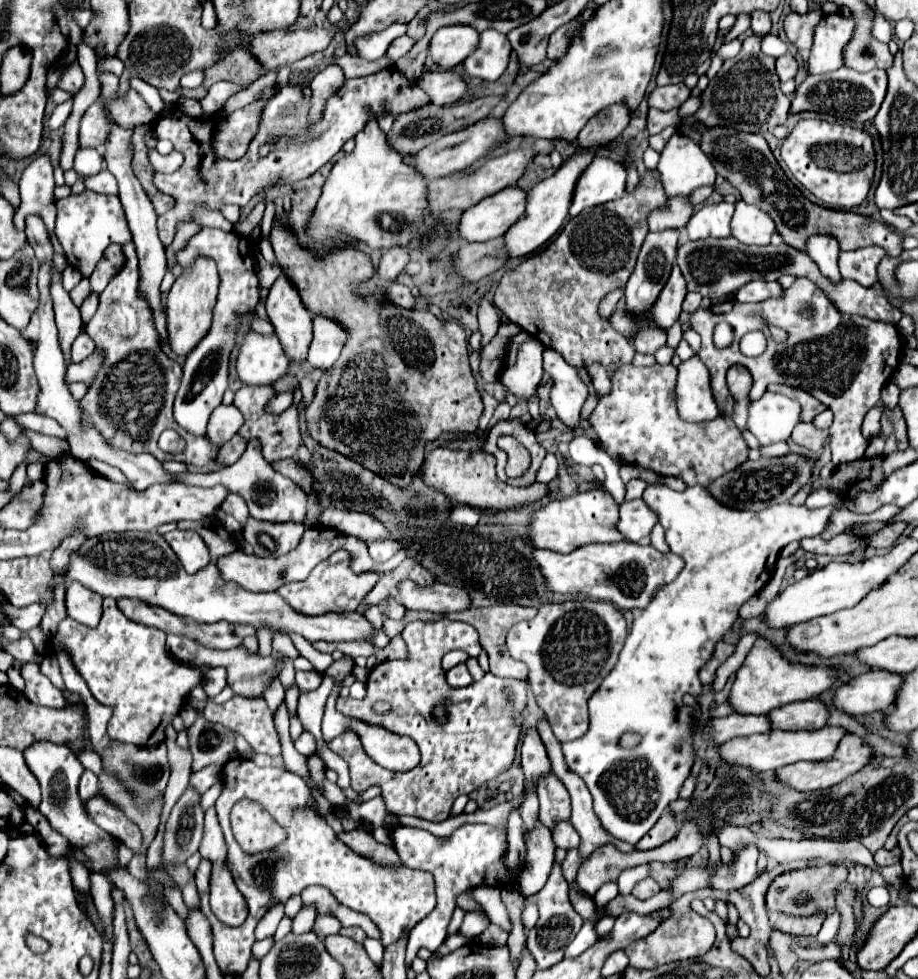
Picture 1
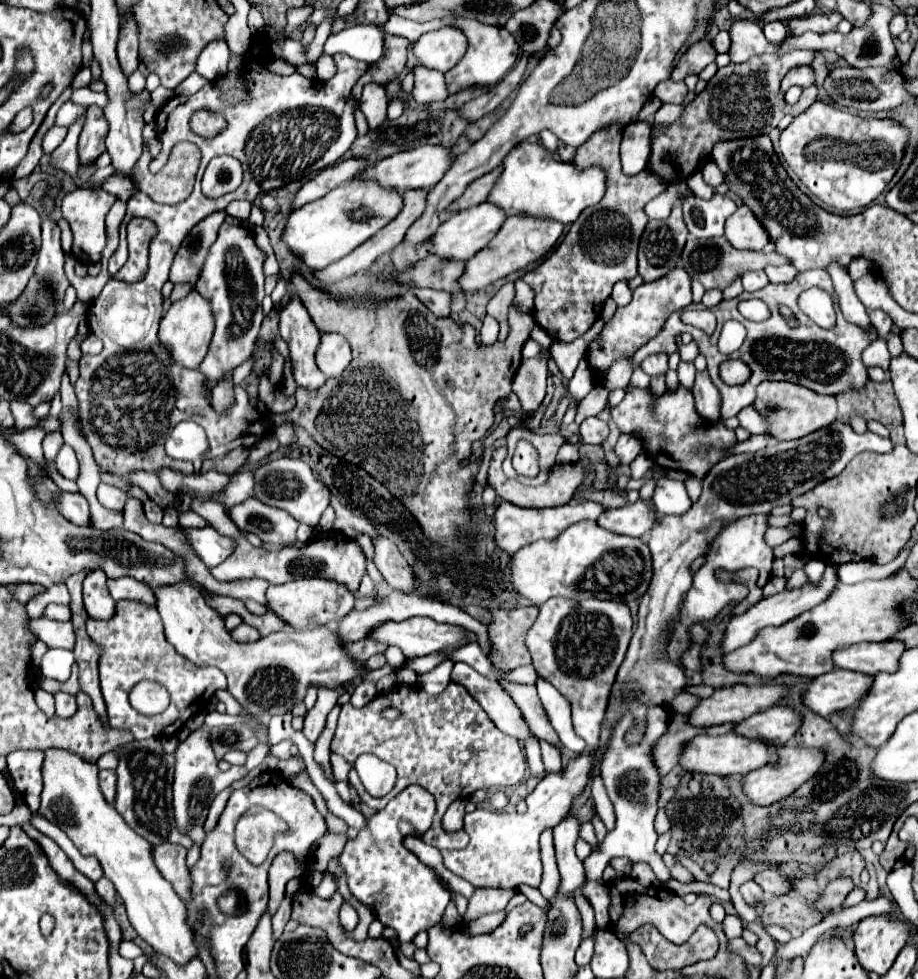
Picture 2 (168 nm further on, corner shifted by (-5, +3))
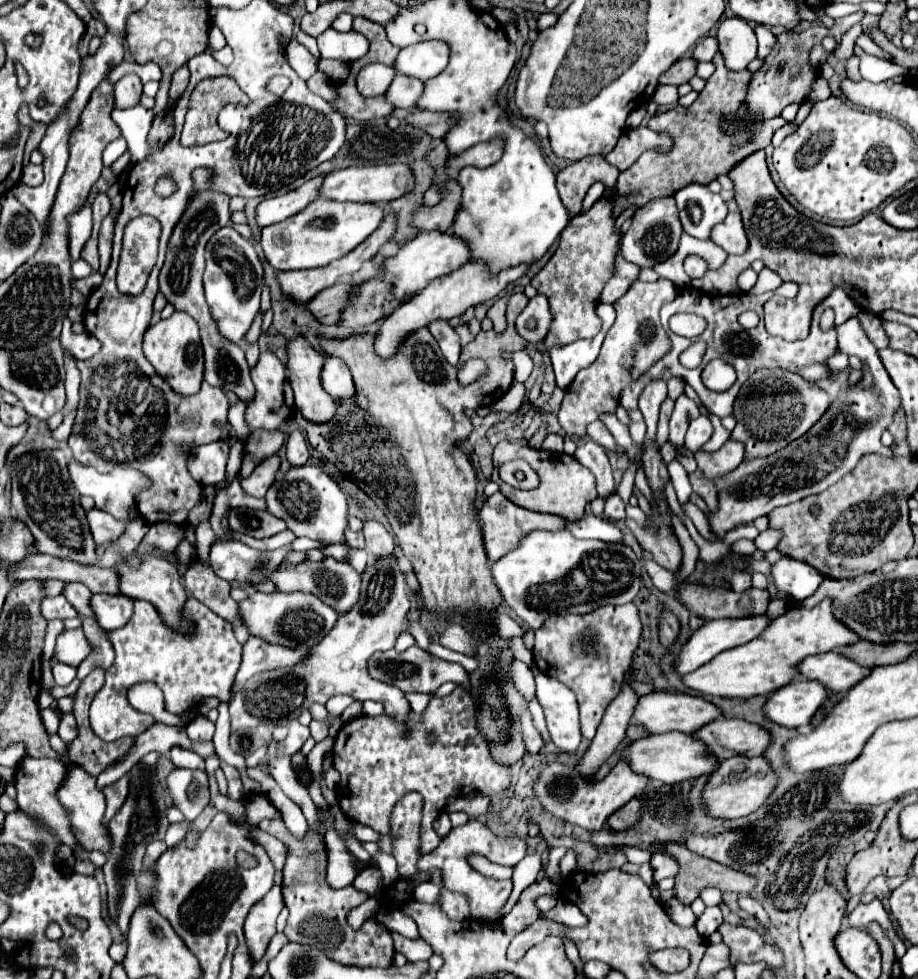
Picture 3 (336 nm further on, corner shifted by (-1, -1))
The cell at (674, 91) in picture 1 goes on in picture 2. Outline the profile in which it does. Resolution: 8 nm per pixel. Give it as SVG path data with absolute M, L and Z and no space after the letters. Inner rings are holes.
M672 79L660 81L660 83L656 85L656 91L654 91L654 95L656 95L662 103L674 103L674 105L682 105L686 93L688 93L688 89L686 89L684 81L672 81Z

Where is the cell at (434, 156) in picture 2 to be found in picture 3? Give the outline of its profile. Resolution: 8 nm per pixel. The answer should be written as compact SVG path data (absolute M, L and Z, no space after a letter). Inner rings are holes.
M404 163L398 165L376 165L376 167L348 167L340 171L332 171L324 177L324 183L320 187L322 197L332 201L352 201L352 203L378 203L384 205L388 201L394 201L402 197L404 193L412 191L414 187L414 175L404 167Z

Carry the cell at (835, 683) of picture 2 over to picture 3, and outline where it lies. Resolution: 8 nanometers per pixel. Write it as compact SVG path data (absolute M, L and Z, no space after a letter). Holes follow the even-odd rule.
M796 679L770 693L768 701L762 707L762 715L768 721L788 729L806 727L826 697L828 693L820 687L820 683Z

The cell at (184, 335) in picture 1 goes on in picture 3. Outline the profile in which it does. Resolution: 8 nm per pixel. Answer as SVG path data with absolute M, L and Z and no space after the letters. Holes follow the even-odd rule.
M174 313L168 319L152 325L144 335L144 355L156 373L182 397L194 395L200 391L204 379L204 353L200 343L200 333L196 321L190 315Z

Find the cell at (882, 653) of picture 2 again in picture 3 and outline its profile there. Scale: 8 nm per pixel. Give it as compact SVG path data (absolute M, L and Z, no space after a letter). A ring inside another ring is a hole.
M838 651L818 653L802 659L798 665L798 673L802 679L818 681L828 691L836 693L846 693L850 687L854 687L860 679L868 675L864 667L856 667L856 663L844 659Z

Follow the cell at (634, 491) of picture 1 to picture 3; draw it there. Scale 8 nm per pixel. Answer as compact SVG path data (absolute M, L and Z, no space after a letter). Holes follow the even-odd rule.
M639 410L628 411L631 423L628 426L628 431L633 440L638 444L642 444L646 436L646 424L644 417Z

